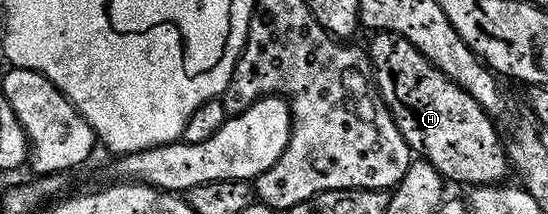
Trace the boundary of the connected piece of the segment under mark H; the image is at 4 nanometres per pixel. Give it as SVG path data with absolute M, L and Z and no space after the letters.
M378 33L373 36L374 39L368 46L368 54L370 57L370 66L374 69L374 82L378 85L378 93L386 102L386 110L390 113L390 118L398 127L398 131L404 137L404 141L409 145L411 152L415 156L421 157L425 162L431 163L435 169L442 175L443 180L454 183L471 183L471 188L481 189L483 187L493 187L502 185L507 182L506 174L511 174L510 156L508 154L507 144L502 144L502 139L498 136L498 131L494 128L495 120L486 114L486 110L477 103L474 98L469 95L463 87L456 85L445 75L440 69L436 69L425 57L415 49L410 42L399 35L391 35L389 33Z

